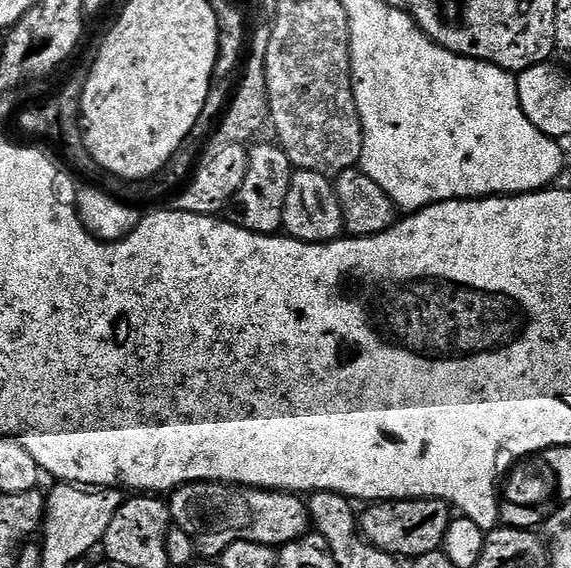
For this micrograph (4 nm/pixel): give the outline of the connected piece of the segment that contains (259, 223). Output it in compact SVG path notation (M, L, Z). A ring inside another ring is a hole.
M256 143L254 145L256 148L252 147L248 151L245 182L241 182L241 190L237 190L235 199L229 205L229 213L231 212L231 216L229 215L230 223L236 224L241 230L249 230L253 234L261 234L262 236L276 235L282 229L283 215L285 214L285 197L289 195L289 182L293 171L285 150L280 148L278 143L270 143Z

